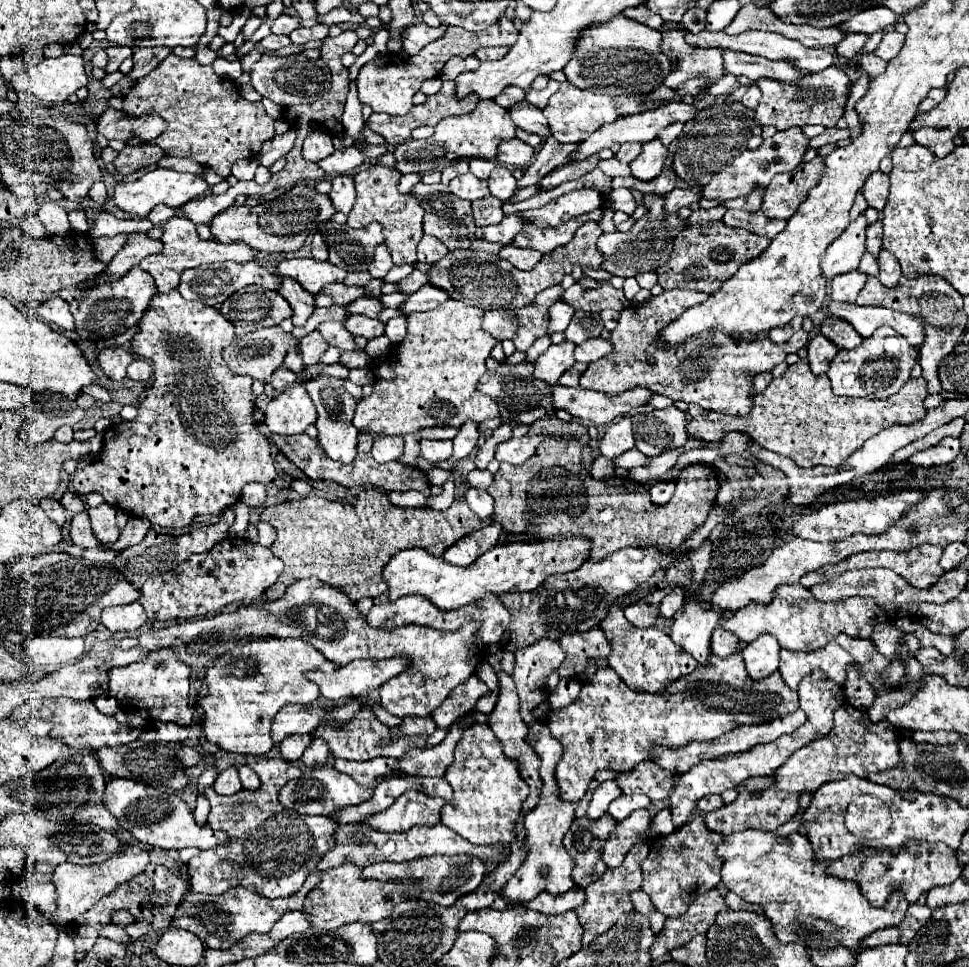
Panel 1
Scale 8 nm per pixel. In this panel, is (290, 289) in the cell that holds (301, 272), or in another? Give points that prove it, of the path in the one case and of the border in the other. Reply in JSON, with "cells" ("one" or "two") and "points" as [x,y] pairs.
{"cells":"two","points":[[282,278],[290,277],[291,279],[295,279],[297,283],[300,283],[307,291],[309,291],[309,293],[312,293],[315,296]]}

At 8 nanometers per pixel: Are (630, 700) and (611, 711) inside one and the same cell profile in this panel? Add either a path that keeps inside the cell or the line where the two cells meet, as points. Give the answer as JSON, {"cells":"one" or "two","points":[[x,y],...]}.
{"cells":"one","points":[[621,708]]}

